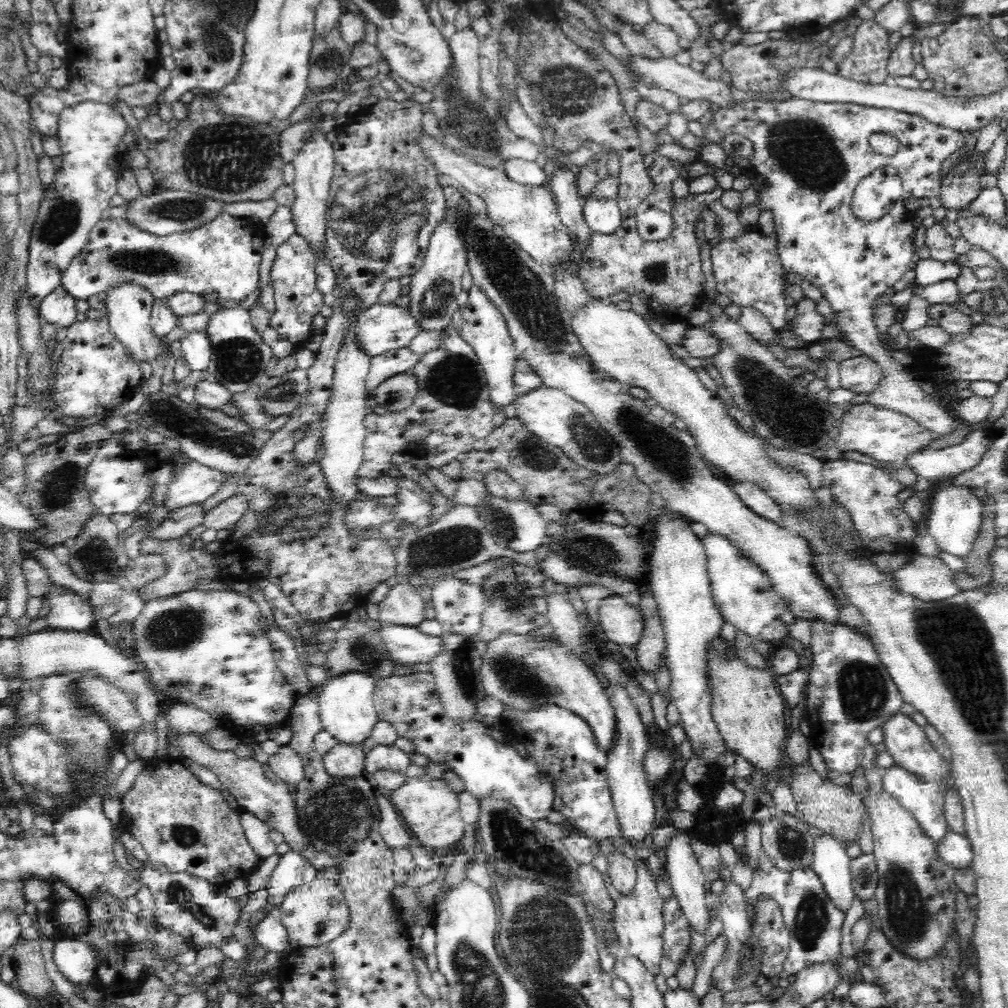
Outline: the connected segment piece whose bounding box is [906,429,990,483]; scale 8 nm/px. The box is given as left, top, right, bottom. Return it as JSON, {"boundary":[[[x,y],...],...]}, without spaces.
{"boundary":[[[976,429],[969,432],[958,444],[940,450],[934,450],[929,446],[916,450],[914,454],[906,456],[908,457],[906,464],[916,474],[932,483],[946,480],[946,477],[958,476],[961,472],[974,468],[980,462],[988,444],[990,444],[988,430]]]}

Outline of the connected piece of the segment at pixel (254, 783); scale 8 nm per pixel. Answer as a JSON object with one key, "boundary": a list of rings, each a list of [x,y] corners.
{"boundary":[[[198,734],[176,736],[174,745],[178,747],[180,757],[189,759],[214,772],[218,780],[222,781],[224,789],[230,791],[230,795],[238,801],[239,808],[242,811],[256,815],[256,817],[269,825],[270,830],[276,829],[280,831],[285,842],[289,844],[289,848],[298,852],[299,856],[307,860],[307,863],[311,864],[318,873],[334,866],[334,861],[330,860],[328,854],[314,850],[310,846],[310,842],[307,842],[307,839],[303,836],[302,830],[299,828],[298,814],[295,811],[292,788],[288,783],[278,779],[278,776],[270,769],[268,763],[260,764],[260,762],[251,760],[251,758],[241,758],[233,751],[212,750],[209,743],[203,740],[203,736]]]}

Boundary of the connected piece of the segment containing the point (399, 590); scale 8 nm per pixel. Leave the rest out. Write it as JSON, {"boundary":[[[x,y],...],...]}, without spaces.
{"boundary":[[[413,582],[396,583],[379,602],[379,620],[390,625],[417,627],[426,620],[425,600]]]}

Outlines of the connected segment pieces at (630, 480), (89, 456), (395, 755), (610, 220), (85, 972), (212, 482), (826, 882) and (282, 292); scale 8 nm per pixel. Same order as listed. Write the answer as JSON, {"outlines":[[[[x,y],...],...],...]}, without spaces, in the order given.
{"outlines":[[[[507,418],[504,424],[493,429],[493,431],[484,439],[477,440],[473,444],[473,450],[469,452],[468,457],[461,462],[460,478],[464,480],[479,480],[483,482],[486,472],[490,470],[503,470],[507,472],[520,485],[524,491],[525,499],[535,506],[539,504],[551,504],[561,509],[571,511],[574,515],[580,510],[594,510],[595,514],[602,516],[604,511],[617,510],[626,517],[628,524],[642,528],[649,522],[653,512],[641,512],[652,508],[650,502],[651,488],[644,484],[636,476],[634,465],[621,462],[614,468],[614,472],[596,473],[590,469],[582,468],[582,465],[576,464],[569,456],[566,456],[558,447],[548,444],[544,439],[536,436],[534,433],[526,430],[526,427],[519,422],[518,418]]],[[[98,423],[84,427],[81,431],[66,434],[58,441],[42,445],[30,453],[24,460],[26,488],[16,498],[24,507],[29,508],[38,517],[39,528],[26,531],[34,538],[48,544],[63,544],[68,539],[76,539],[86,522],[97,510],[86,490],[85,474],[88,465],[93,461],[96,451],[114,433]]],[[[376,746],[365,754],[365,775],[368,777],[378,771],[392,770],[406,773],[408,766],[412,765],[409,754],[403,752],[398,746]]],[[[588,195],[583,206],[583,215],[590,230],[600,234],[616,232],[622,224],[622,213],[616,199]]],[[[55,940],[53,959],[57,970],[71,982],[86,982],[94,978],[96,960],[94,951],[78,940]]],[[[187,456],[186,465],[182,465],[171,477],[167,485],[166,501],[163,506],[169,511],[190,506],[190,504],[202,504],[210,498],[227,480],[227,475],[219,470],[204,466]]],[[[821,836],[814,838],[814,852],[811,853],[812,871],[820,878],[828,895],[844,911],[852,906],[855,896],[849,870],[850,849],[834,837]]],[[[294,233],[277,249],[276,259],[270,272],[274,286],[276,312],[271,315],[272,328],[292,344],[308,343],[316,332],[313,329],[313,318],[320,314],[325,305],[323,295],[318,291],[317,256],[304,236]]]]}

